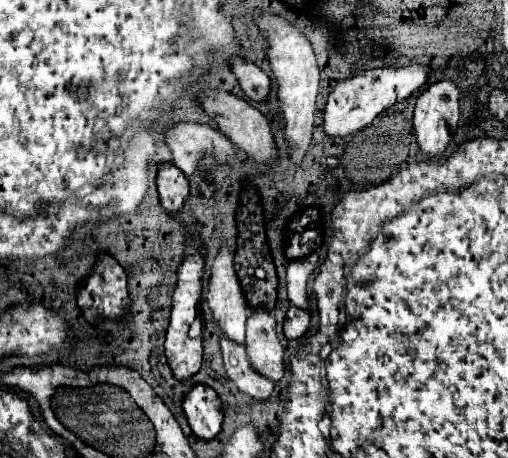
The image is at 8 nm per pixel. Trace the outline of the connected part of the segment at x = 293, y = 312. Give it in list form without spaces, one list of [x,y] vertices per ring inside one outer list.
[[[289,306],[287,318],[285,318],[285,324],[283,324],[283,334],[289,340],[301,338],[309,330],[309,322],[311,322],[311,316],[309,316],[307,310],[299,310],[295,306]]]

